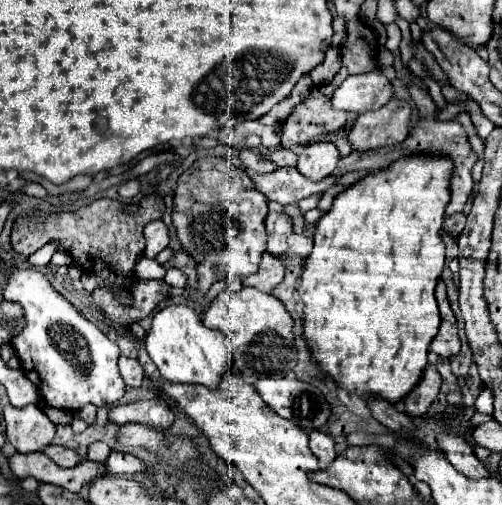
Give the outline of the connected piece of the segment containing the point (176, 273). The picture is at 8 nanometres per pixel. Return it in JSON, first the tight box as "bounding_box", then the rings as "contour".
{"bounding_box":[164,266,186,288],"contour":[[[174,266],[166,268],[166,276],[164,276],[164,280],[166,280],[170,286],[176,286],[176,288],[186,286],[186,274],[184,274],[180,268],[174,268]]]}

